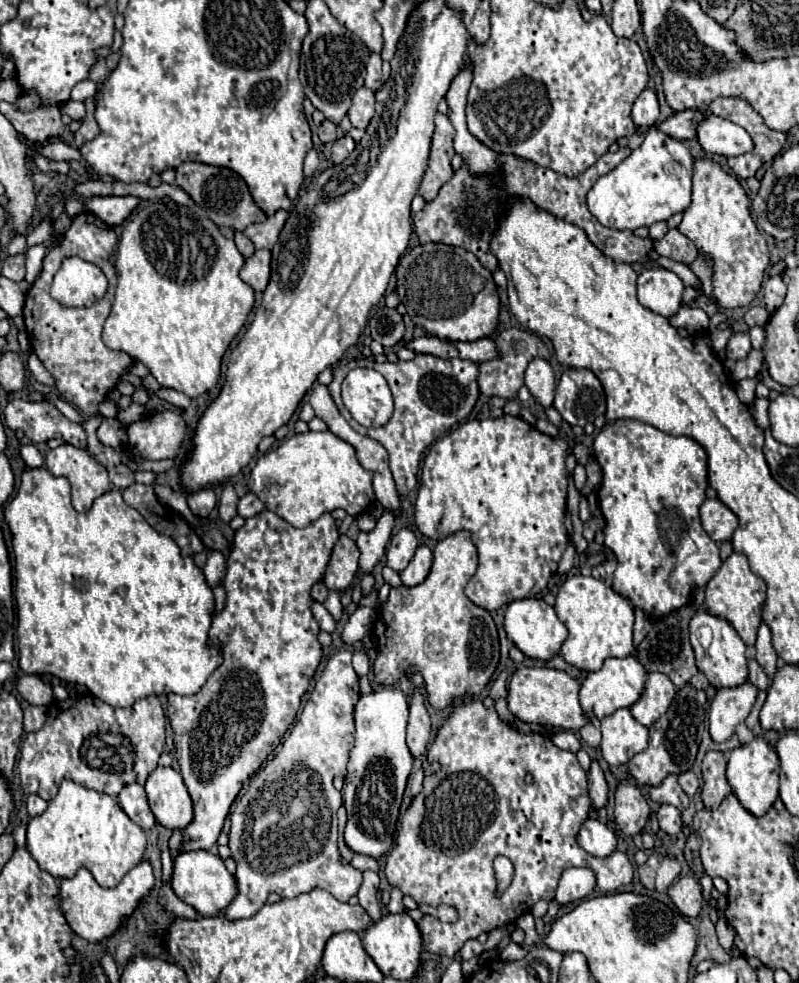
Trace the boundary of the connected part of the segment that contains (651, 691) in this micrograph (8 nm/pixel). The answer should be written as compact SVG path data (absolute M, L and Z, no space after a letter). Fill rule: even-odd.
M650 673L644 695L630 707L634 719L646 727L654 725L670 707L676 695L674 685L662 673Z

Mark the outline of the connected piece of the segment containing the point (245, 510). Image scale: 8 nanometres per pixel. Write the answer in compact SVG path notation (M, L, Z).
M246 493L244 497L240 497L240 503L238 503L238 515L242 515L244 519L254 517L254 515L262 513L264 509L266 509L266 505L264 505L254 493Z

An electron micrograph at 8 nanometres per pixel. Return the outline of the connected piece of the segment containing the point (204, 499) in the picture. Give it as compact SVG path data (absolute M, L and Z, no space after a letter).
M202 489L202 491L190 493L188 495L188 505L190 505L190 509L192 509L194 515L198 515L198 517L204 519L216 507L216 495L214 495L212 489Z

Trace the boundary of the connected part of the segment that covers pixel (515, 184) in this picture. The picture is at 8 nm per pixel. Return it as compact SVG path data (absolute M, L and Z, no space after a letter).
M618 149L616 153L606 153L602 155L596 165L592 165L590 169L586 169L584 173L576 175L576 177L568 177L568 175L558 175L552 169L540 167L528 159L516 157L516 155L502 155L504 161L504 175L502 177L472 177L466 169L466 165L462 165L454 177L440 189L438 197L430 203L426 203L426 207L420 213L414 213L414 229L416 235L420 239L422 245L426 243L444 243L444 245L454 245L454 247L462 247L470 253L474 253L478 257L478 261L488 269L494 271L498 267L498 261L494 255L490 255L488 249L488 241L490 237L496 233L498 227L498 213L502 209L502 203L506 201L506 197L510 195L520 195L520 197L530 197L540 209L550 211L552 215L572 223L572 225L580 225L588 239L608 257L612 257L614 261L624 261L624 263L634 263L634 261L646 261L648 251L652 249L652 241L650 239L640 239L636 237L632 231L618 231L618 229L608 229L604 225L600 225L600 221L588 211L586 207L586 193L588 189L596 183L596 179L604 173L610 173L624 157L630 155L630 149Z

